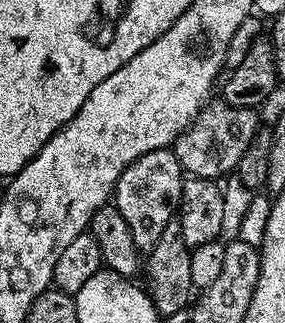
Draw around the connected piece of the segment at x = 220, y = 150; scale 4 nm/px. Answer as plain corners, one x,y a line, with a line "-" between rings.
223,100
210,101
198,112
197,119
177,137
171,147
182,171
194,178
214,180
232,175
239,160
243,160
243,152
247,152
251,140
257,135
257,113
258,111
253,108
229,106

